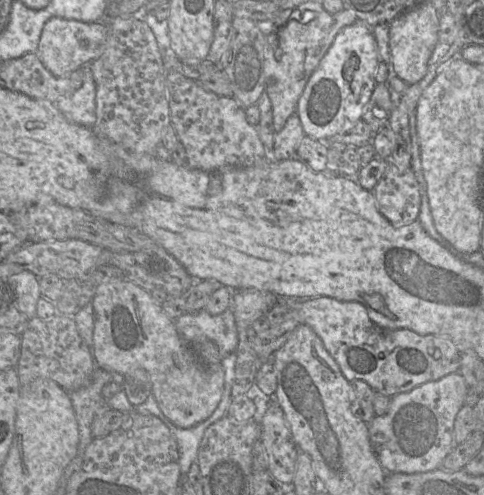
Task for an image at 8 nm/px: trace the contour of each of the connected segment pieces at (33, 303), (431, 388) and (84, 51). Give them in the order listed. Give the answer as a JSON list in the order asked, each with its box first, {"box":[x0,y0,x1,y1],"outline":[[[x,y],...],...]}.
[{"box":[7,270,42,319],"outline":[[[24,270],[8,277],[7,282],[14,293],[17,309],[28,319],[37,316],[37,301],[42,296],[39,278],[32,272]]]},{"box":[367,372,467,474],"outline":[[[453,372],[391,397],[388,412],[367,423],[373,451],[384,470],[412,474],[440,468],[455,445],[454,422],[467,391],[464,377]]]},{"box":[38,17,107,77],"outline":[[[53,17],[42,30],[38,49],[41,62],[56,77],[66,77],[81,69],[84,65],[97,60],[104,52],[107,42],[106,21],[84,23]]]}]

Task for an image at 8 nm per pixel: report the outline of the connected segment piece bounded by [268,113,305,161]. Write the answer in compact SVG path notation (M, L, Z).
M291 115L280 132L275 134L274 148L271 154L273 161L298 159L296 151L305 137L305 133L298 115Z

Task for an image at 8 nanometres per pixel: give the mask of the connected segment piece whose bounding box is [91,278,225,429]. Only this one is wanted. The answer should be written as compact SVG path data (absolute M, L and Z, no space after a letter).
M126 278L122 280L110 280L97 286L95 294L93 296L92 305L94 309L94 331L93 346L91 352L96 363L96 367L102 368L109 372L116 372L122 375L125 375L129 371L133 371L138 368L145 369L150 376L152 384L152 394L155 397L160 410L167 419L169 419L174 425L179 428L192 428L197 424L205 421L212 415L212 413L219 405L224 391L225 371L222 364L205 365L199 359L198 355L190 346L190 344L188 344L180 337L176 330L174 320L166 314L166 312L162 308L162 305L157 304L153 300L149 291L141 288L140 286Z

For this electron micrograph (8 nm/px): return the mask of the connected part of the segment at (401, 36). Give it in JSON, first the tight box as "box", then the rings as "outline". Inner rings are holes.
{"box":[389,2,439,85],"outline":[[[424,2],[397,17],[390,23],[389,49],[394,71],[408,85],[421,81],[438,41],[439,17],[434,5]]]}

